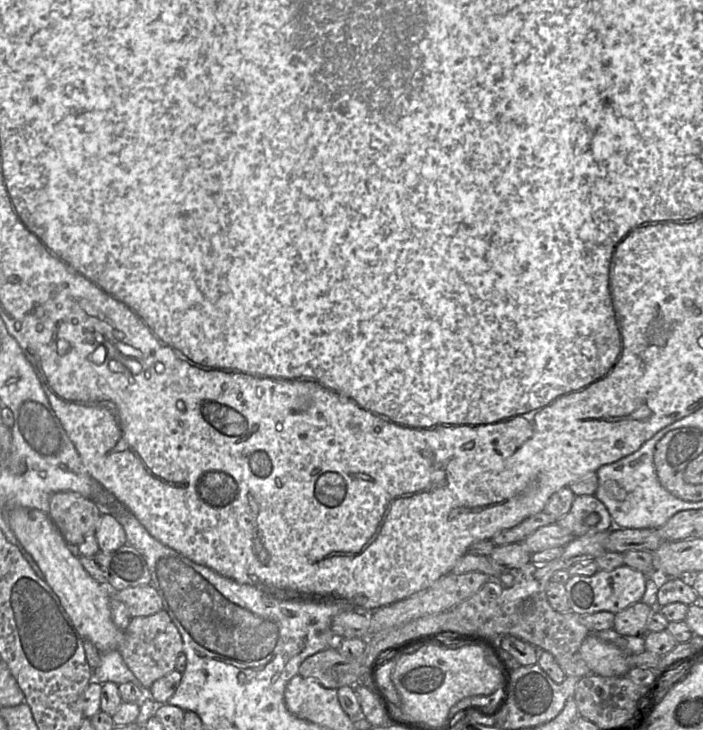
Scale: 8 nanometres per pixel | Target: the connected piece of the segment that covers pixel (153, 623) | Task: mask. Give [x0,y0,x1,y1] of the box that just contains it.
[118,609,183,689]

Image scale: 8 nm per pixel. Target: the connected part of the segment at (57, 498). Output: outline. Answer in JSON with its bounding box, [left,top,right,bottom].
[48,491,102,545]

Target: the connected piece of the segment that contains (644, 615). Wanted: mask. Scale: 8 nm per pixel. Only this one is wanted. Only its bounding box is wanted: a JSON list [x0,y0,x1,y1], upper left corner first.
[613,601,654,637]

